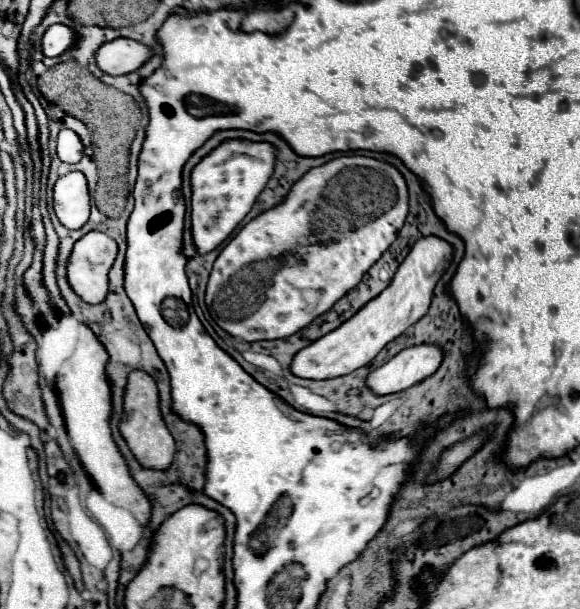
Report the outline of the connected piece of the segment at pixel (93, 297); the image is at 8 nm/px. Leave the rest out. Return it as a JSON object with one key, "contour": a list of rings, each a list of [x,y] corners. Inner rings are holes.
{"contour":[[[87,232],[73,244],[67,264],[67,282],[73,292],[87,304],[99,304],[107,296],[107,274],[117,256],[117,244],[103,232]]]}

